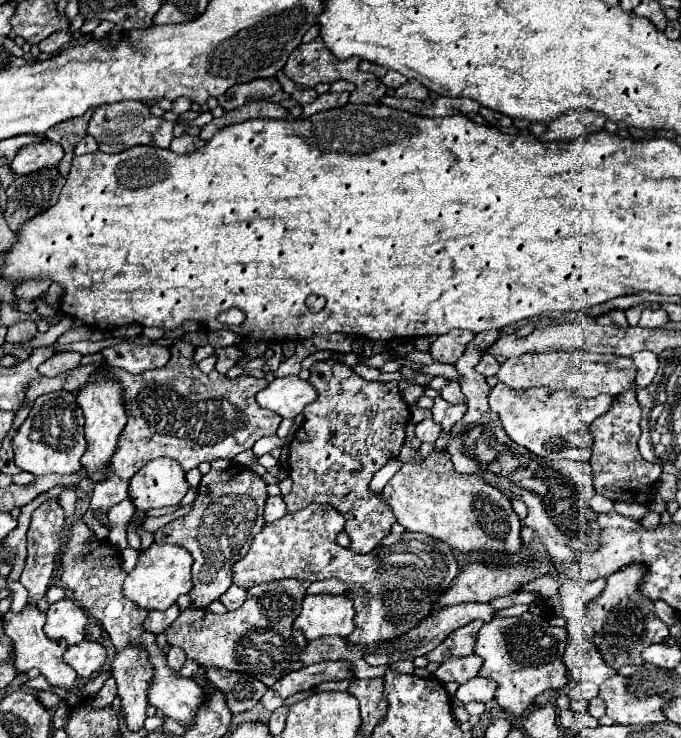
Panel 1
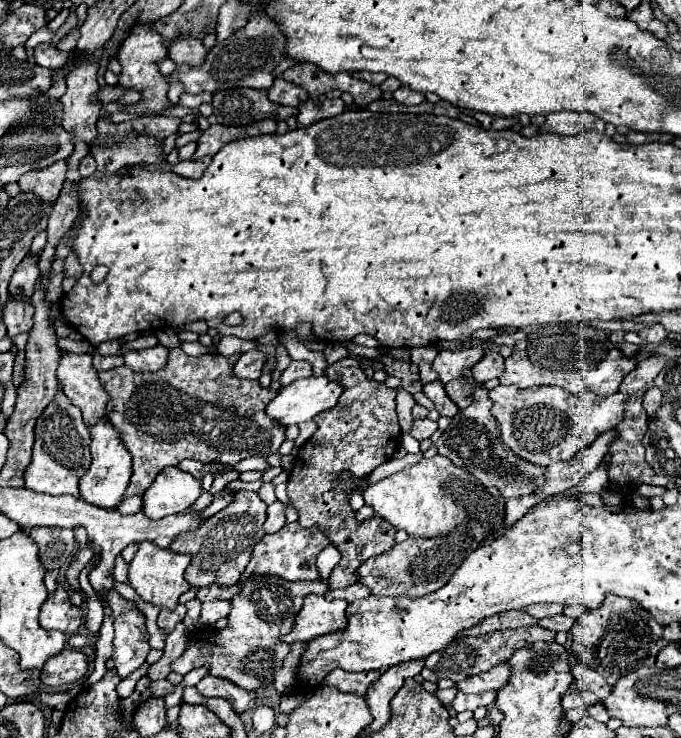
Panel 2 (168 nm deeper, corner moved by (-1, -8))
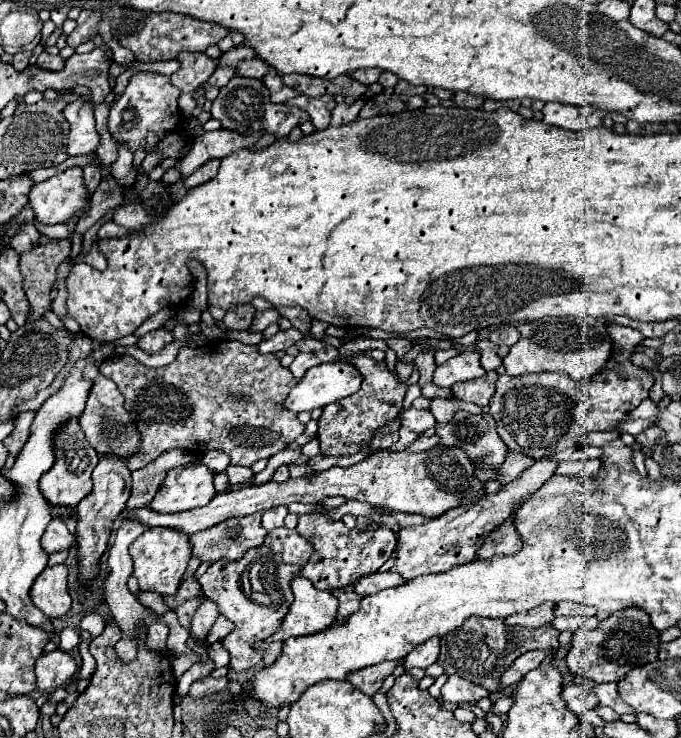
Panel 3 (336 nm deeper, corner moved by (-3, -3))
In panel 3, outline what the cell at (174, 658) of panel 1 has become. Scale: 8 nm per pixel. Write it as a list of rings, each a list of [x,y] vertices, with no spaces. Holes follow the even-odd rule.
[[[196,596],[196,598],[184,602],[182,606],[176,608],[178,622],[180,622],[184,628],[190,628],[190,620],[192,620],[192,616],[194,616],[194,612],[196,612],[196,608],[198,608],[200,604],[202,604],[202,596]]]

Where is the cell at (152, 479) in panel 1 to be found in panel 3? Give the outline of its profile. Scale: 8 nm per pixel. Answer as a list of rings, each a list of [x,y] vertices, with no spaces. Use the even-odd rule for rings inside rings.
[[[186,464],[168,470],[164,482],[160,484],[150,508],[154,512],[184,512],[208,504],[216,490],[212,484],[214,472],[204,464]]]

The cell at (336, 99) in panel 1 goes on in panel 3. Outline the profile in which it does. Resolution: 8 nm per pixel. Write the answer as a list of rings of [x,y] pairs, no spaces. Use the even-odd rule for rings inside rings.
[[[330,94],[318,96],[318,98],[310,98],[310,96],[296,96],[292,100],[288,100],[290,106],[298,106],[300,110],[306,110],[310,114],[312,124],[316,126],[316,130],[322,130],[330,124],[330,112],[336,106],[336,100]]]

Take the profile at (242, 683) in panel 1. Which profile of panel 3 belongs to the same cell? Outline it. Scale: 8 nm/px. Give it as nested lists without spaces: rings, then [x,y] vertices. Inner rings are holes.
[[[206,676],[198,682],[194,682],[190,686],[190,696],[192,698],[204,698],[204,696],[210,696],[210,694],[220,694],[228,688],[228,678],[212,678],[212,676]]]

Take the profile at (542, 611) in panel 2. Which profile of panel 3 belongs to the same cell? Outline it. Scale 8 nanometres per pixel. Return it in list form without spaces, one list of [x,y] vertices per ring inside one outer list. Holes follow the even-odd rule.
[[[556,602],[554,604],[556,616],[594,616],[596,610],[590,606],[580,606],[574,602]]]

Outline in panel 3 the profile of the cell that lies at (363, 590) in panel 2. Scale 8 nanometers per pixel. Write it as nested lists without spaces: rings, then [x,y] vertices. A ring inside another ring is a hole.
[[[376,572],[376,574],[368,574],[360,580],[356,580],[354,590],[360,596],[368,596],[368,594],[374,594],[374,592],[380,592],[384,588],[398,586],[398,584],[404,584],[404,580],[396,572]]]

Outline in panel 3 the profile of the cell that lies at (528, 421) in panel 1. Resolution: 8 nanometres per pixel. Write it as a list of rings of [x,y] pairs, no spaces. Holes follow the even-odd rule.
[[[612,324],[610,336],[614,342],[610,370],[600,372],[594,378],[576,382],[564,372],[540,372],[512,378],[502,374],[496,380],[496,392],[488,404],[490,414],[498,424],[498,434],[512,452],[520,452],[534,460],[550,458],[554,452],[562,452],[578,444],[588,432],[610,430],[614,424],[626,418],[628,412],[640,406],[648,396],[654,376],[644,368],[630,362],[634,346],[642,342],[642,334],[634,328]]]

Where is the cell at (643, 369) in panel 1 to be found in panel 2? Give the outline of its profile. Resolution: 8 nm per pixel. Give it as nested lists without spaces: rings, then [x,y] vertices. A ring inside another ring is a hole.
[[[658,387],[648,389],[648,391],[646,391],[646,395],[644,395],[644,409],[646,409],[646,413],[648,413],[650,421],[656,417],[654,413],[658,413],[660,405],[662,405],[662,393],[660,393],[660,389],[658,389]]]

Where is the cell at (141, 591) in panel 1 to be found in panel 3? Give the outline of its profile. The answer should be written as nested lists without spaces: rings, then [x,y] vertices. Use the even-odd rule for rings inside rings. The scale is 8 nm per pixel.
[[[150,528],[150,530],[146,530],[130,546],[130,556],[134,560],[134,576],[138,578],[140,590],[158,592],[162,596],[176,596],[182,574],[186,572],[186,566],[190,560],[190,552],[192,552],[192,544],[188,542],[188,536],[184,536],[172,528]]]

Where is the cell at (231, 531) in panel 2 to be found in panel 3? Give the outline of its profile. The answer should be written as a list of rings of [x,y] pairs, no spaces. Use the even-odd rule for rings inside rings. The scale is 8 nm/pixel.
[[[256,512],[244,518],[224,520],[208,530],[192,534],[192,558],[208,564],[214,564],[220,558],[240,560],[248,548],[258,548],[266,538],[266,530],[262,528],[260,518],[262,514]]]

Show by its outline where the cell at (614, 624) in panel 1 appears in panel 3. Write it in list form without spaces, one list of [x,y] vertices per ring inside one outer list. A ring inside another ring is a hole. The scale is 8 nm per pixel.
[[[624,608],[610,614],[594,630],[578,630],[572,636],[572,648],[566,656],[566,664],[574,674],[580,674],[594,682],[620,682],[632,668],[654,662],[658,658],[660,634],[652,628],[650,616],[642,608]]]

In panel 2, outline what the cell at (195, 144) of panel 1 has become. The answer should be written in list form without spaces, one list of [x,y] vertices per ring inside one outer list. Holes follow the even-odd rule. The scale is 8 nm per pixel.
[[[180,161],[178,165],[172,167],[172,171],[186,179],[198,179],[206,171],[206,163],[204,161]]]

